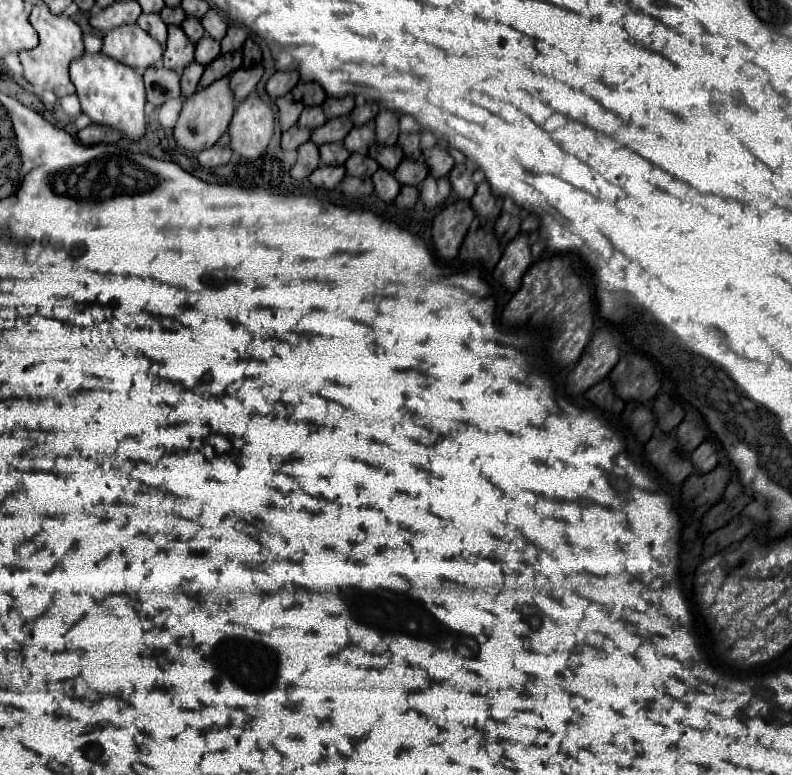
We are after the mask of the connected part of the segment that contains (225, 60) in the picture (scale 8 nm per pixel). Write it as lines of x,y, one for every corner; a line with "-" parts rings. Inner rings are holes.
235,51
235,53
229,53
229,55
221,55
221,57
215,59
211,65
205,67
205,73
203,73
199,85
201,85
201,87
207,87
207,85
211,85
213,81
231,75
231,73
237,71
239,67
241,67
241,51

